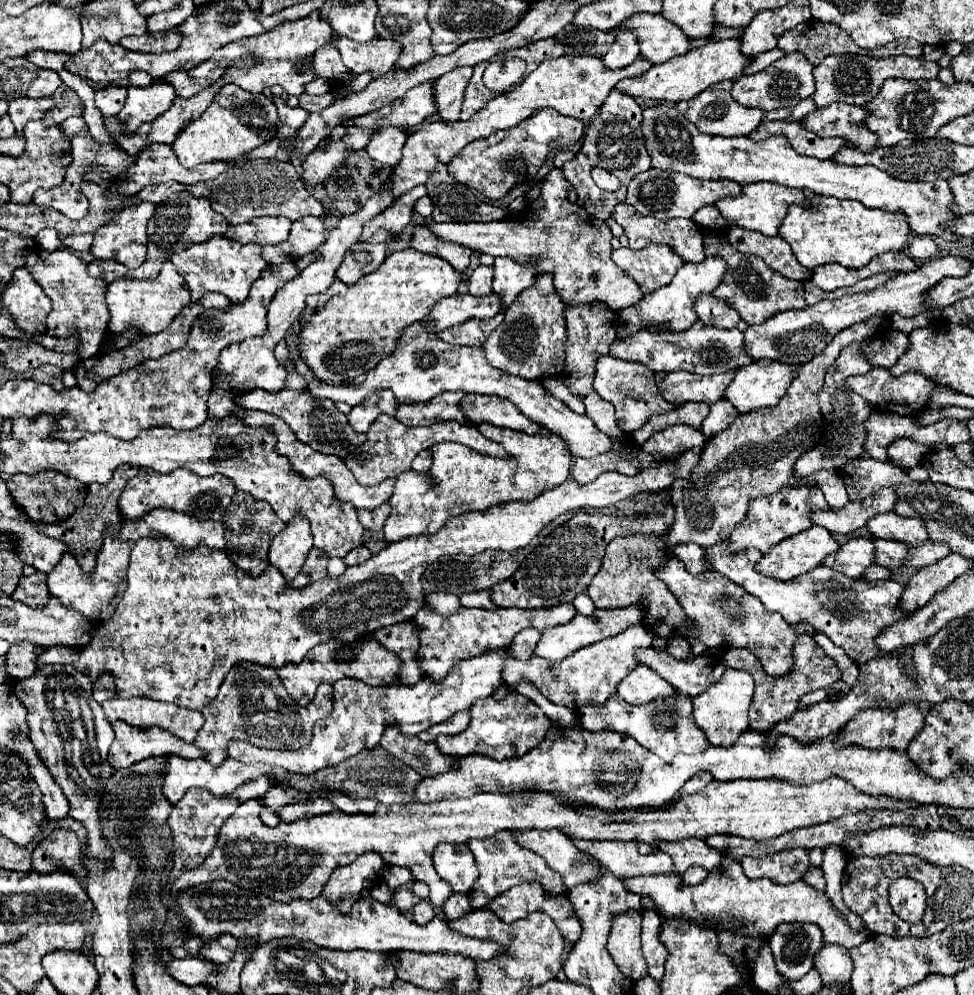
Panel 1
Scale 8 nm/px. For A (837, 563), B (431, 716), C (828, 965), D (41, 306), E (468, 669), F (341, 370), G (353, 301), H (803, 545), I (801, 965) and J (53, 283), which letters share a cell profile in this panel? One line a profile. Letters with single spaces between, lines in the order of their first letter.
A
B E
C
D
F G
H
I
J

